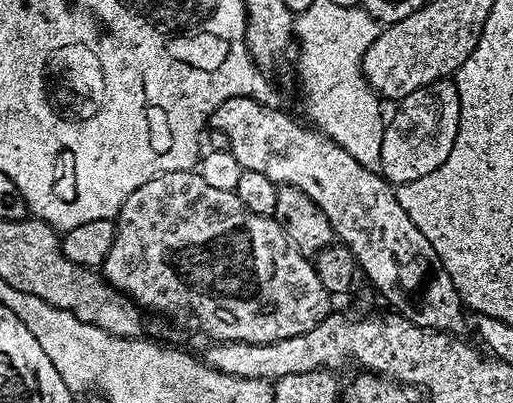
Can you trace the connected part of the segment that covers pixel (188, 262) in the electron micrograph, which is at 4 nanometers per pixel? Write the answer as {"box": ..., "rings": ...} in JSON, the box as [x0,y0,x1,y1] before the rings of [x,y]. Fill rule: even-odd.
{"box":[101,169,332,345],"rings":[[[186,169],[185,171],[162,173],[149,179],[149,183],[141,183],[141,187],[137,187],[137,191],[133,191],[133,195],[129,195],[129,199],[125,199],[125,203],[119,209],[118,217],[114,218],[114,223],[113,247],[109,247],[109,255],[101,266],[105,280],[114,289],[131,298],[140,309],[148,314],[160,313],[161,316],[168,317],[173,324],[180,325],[181,328],[188,329],[191,333],[204,333],[205,336],[211,337],[207,339],[212,342],[240,341],[241,343],[264,345],[281,339],[289,339],[293,335],[301,335],[305,331],[317,327],[317,323],[321,323],[332,312],[332,298],[322,286],[314,264],[291,244],[291,240],[287,238],[285,231],[281,231],[281,227],[275,222],[274,217],[253,215],[253,211],[249,211],[249,207],[245,207],[245,203],[241,203],[241,199],[237,199],[235,193],[220,191],[217,187],[205,183],[205,179],[201,179],[198,171]]]}

